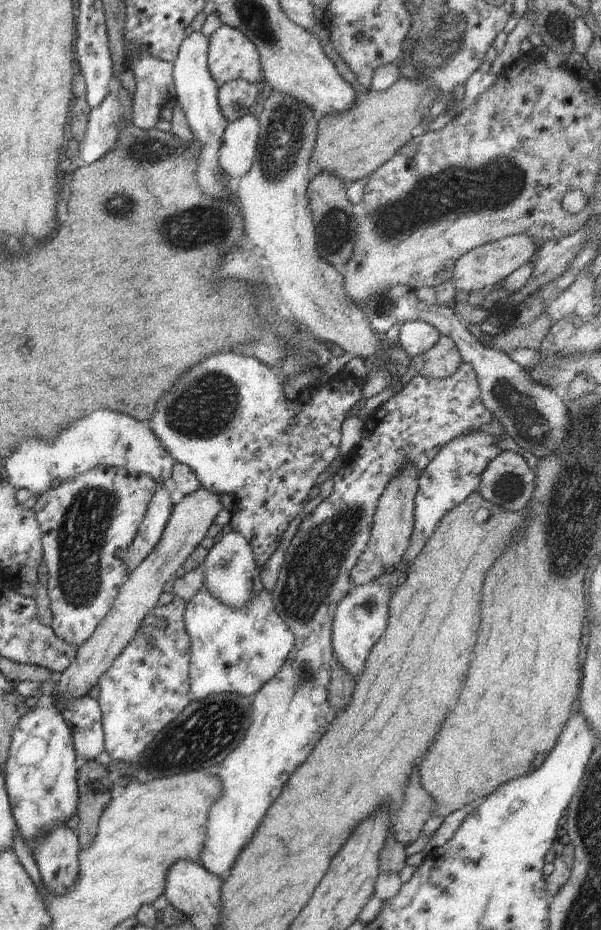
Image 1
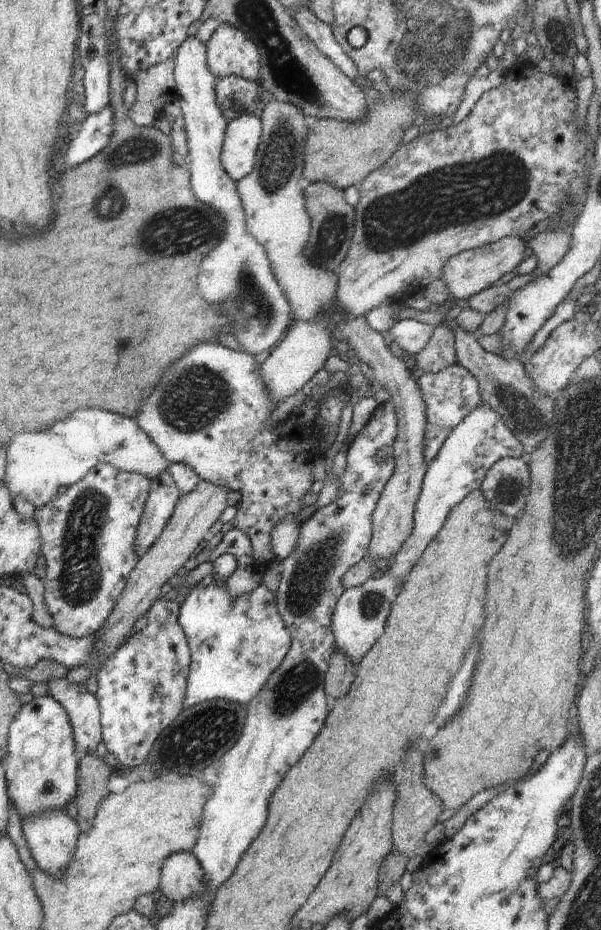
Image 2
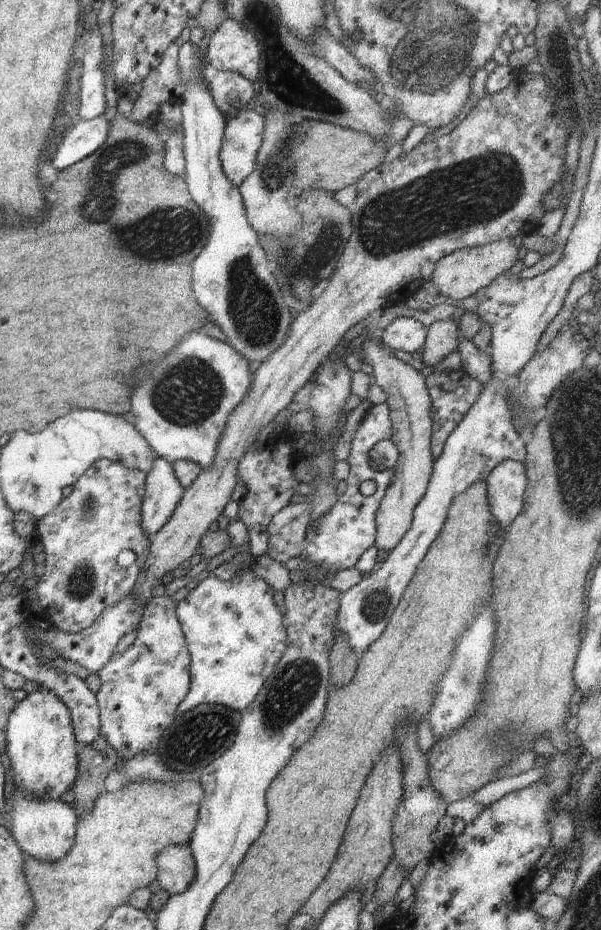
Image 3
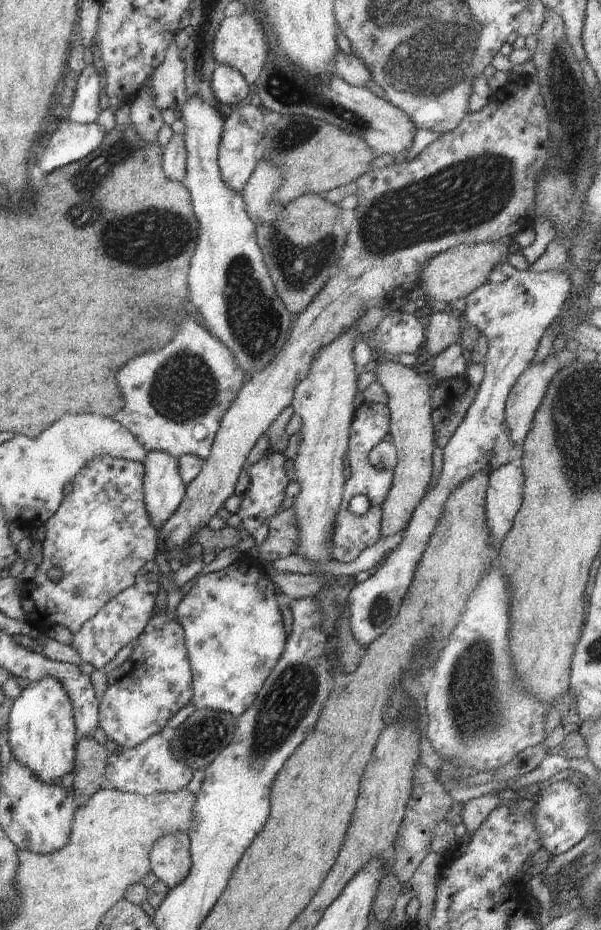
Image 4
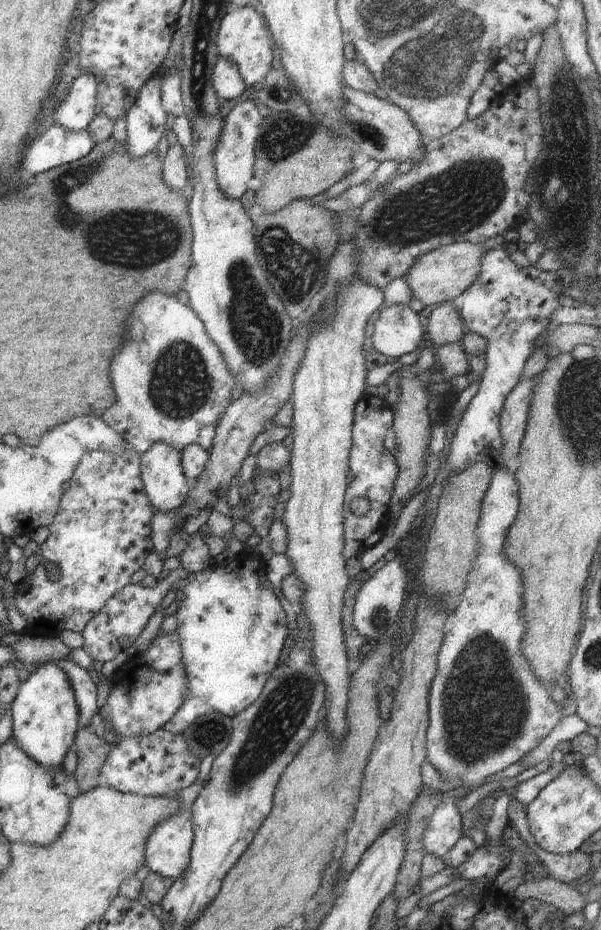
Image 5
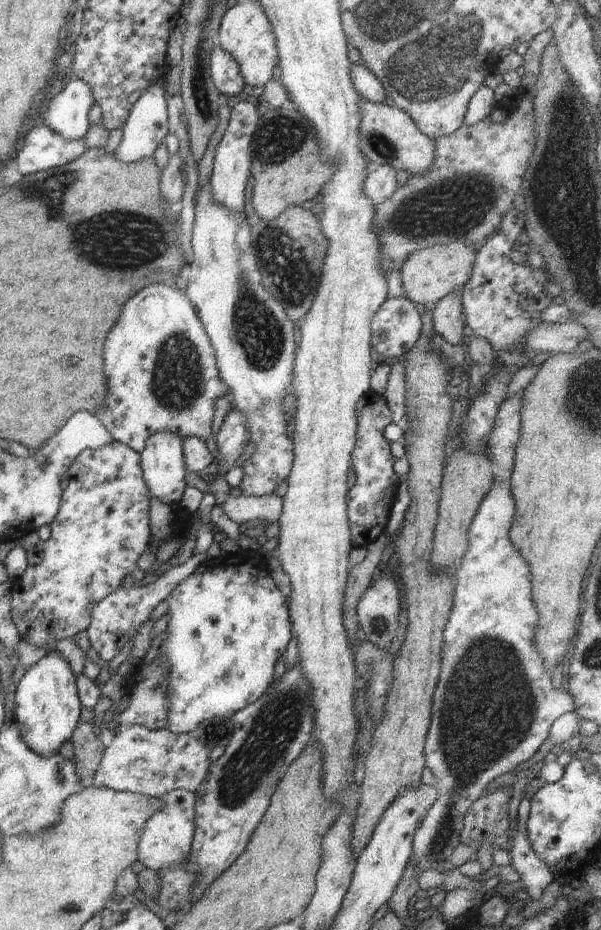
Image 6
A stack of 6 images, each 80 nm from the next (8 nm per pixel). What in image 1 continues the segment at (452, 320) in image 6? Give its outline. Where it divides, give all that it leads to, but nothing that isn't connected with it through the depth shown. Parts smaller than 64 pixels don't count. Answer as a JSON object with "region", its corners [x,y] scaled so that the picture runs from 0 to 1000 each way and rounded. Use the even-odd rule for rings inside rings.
{"region":[[[732,360],[729,368],[705,381],[686,385],[676,399],[682,406],[719,405],[740,408],[752,404],[770,390],[767,381],[755,367],[742,360]]]}

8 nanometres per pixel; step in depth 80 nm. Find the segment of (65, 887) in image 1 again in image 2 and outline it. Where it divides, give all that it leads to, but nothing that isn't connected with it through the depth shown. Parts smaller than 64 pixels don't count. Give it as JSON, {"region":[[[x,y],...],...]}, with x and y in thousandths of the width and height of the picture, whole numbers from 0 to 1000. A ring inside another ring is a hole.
{"region":[[[87,870],[68,874],[65,878],[53,877],[47,881],[37,878],[35,886],[40,901],[63,933],[82,939],[83,942],[100,945],[121,924],[128,903],[135,897],[128,884],[113,877],[110,871]]]}

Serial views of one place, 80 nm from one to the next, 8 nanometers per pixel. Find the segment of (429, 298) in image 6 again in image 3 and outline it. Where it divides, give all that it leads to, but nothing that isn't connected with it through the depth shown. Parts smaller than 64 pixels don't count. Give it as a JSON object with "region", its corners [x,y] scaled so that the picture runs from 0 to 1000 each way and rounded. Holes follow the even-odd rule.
{"region":[[[837,257],[809,263],[792,263],[787,266],[765,267],[737,277],[732,277],[722,286],[722,292],[715,301],[729,316],[749,319],[759,324],[772,323],[792,316],[800,310],[810,310],[812,305],[832,295],[839,295],[859,284],[867,277],[870,268],[862,259]]]}

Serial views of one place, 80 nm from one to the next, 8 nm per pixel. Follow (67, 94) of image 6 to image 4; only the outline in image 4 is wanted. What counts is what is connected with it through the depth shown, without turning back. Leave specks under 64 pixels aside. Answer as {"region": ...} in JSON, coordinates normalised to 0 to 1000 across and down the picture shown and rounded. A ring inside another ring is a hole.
{"region":[[[148,62],[126,86],[123,109],[115,114],[110,129],[133,133],[155,132],[170,119],[165,112],[171,95],[166,92],[166,81]]]}

